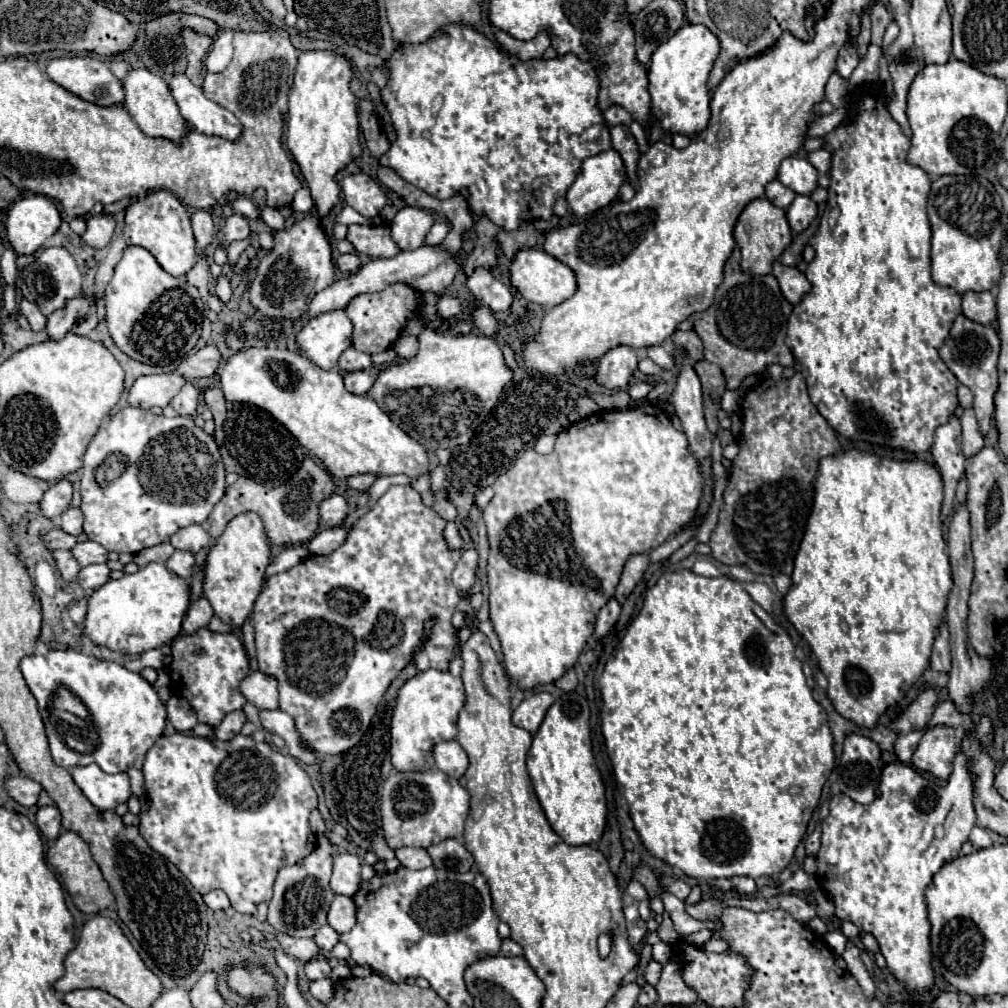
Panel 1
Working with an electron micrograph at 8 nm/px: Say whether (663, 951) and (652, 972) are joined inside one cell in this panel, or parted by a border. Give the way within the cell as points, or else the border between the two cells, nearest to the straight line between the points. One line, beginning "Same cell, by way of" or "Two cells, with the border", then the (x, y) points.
Two cells, with the border (652, 958), (655, 961), (664, 965)

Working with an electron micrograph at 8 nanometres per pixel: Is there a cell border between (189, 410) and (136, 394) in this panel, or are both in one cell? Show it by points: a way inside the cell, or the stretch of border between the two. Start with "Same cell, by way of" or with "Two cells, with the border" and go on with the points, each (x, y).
Two cells, with the border (170, 404), (171, 400), (181, 391), (181, 388), (183, 388), (185, 384), (193, 383)

